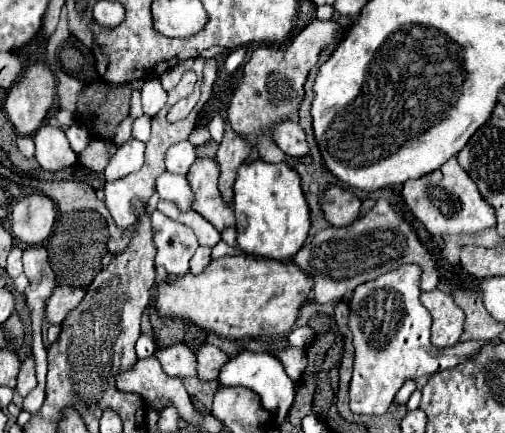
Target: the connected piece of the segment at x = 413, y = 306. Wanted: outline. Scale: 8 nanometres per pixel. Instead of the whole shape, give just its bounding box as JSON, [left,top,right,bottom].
[349,264,489,416]

